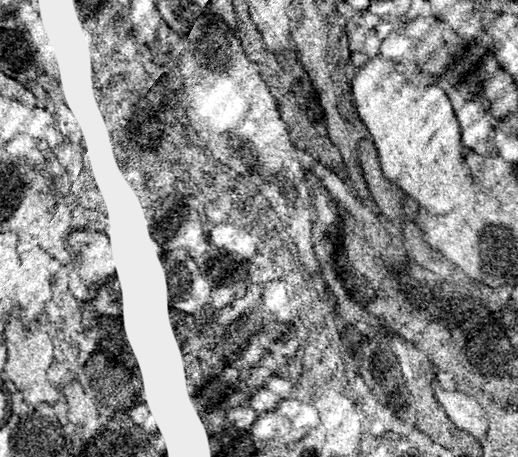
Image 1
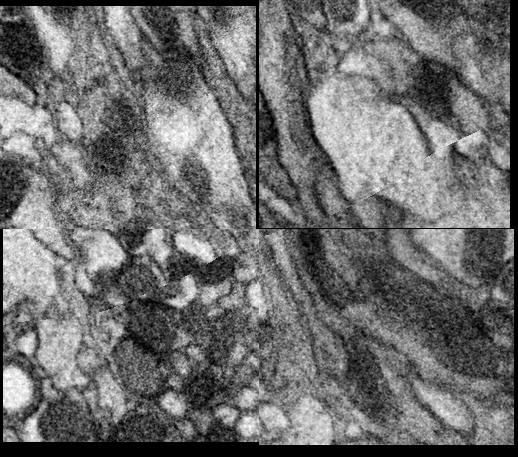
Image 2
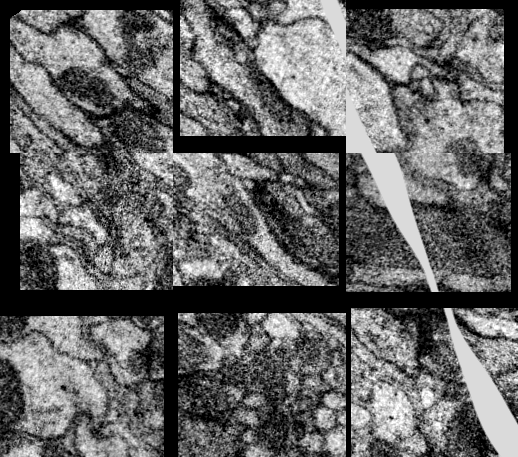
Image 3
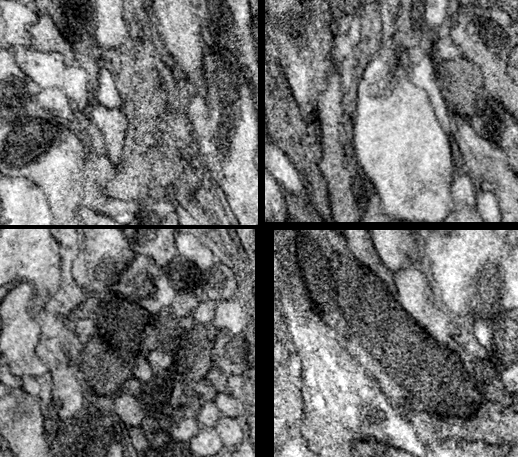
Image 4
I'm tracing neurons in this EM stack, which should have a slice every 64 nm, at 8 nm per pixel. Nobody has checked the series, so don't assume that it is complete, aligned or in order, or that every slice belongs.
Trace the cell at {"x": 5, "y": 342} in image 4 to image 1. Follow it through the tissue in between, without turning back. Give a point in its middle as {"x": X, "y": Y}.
{"x": 30, "y": 353}

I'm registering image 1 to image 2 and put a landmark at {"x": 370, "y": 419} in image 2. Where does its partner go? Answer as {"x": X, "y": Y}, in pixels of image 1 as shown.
{"x": 392, "y": 418}

